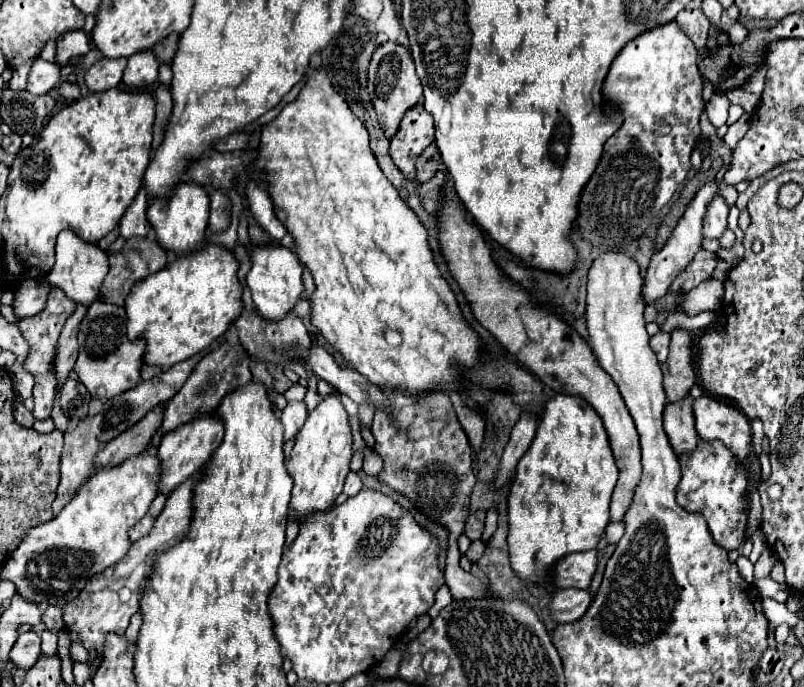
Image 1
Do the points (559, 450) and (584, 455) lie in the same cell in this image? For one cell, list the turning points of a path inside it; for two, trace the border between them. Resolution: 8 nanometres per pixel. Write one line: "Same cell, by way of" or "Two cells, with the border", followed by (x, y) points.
Same cell, by way of (571, 453)

